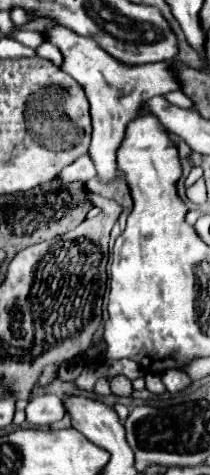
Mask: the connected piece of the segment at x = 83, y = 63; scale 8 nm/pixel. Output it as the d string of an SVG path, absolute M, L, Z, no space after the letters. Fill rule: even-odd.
M54 27L46 31L48 41L54 43L62 55L62 71L72 75L86 91L90 101L90 115L92 115L92 143L90 143L90 159L98 171L98 179L102 183L112 183L118 177L116 169L116 151L124 139L128 121L134 121L140 113L142 101L148 97L164 95L168 91L180 89L176 85L176 77L172 77L170 63L150 63L150 65L124 65L102 51L90 37L82 37L66 27Z

